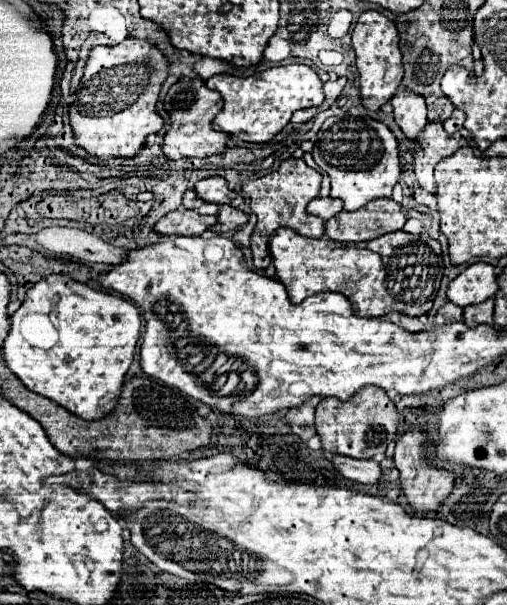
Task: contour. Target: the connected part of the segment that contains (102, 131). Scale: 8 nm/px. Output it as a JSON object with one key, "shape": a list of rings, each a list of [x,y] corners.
{"shape":[[[126,38],[118,46],[94,46],[88,54],[88,60],[84,66],[84,76],[80,80],[80,88],[76,90],[76,102],[72,102],[72,106],[68,110],[74,144],[102,160],[136,156],[136,152],[144,144],[146,136],[160,132],[164,126],[164,120],[156,112],[156,100],[158,100],[158,92],[160,92],[166,76],[168,76],[166,58],[148,40]]]}

